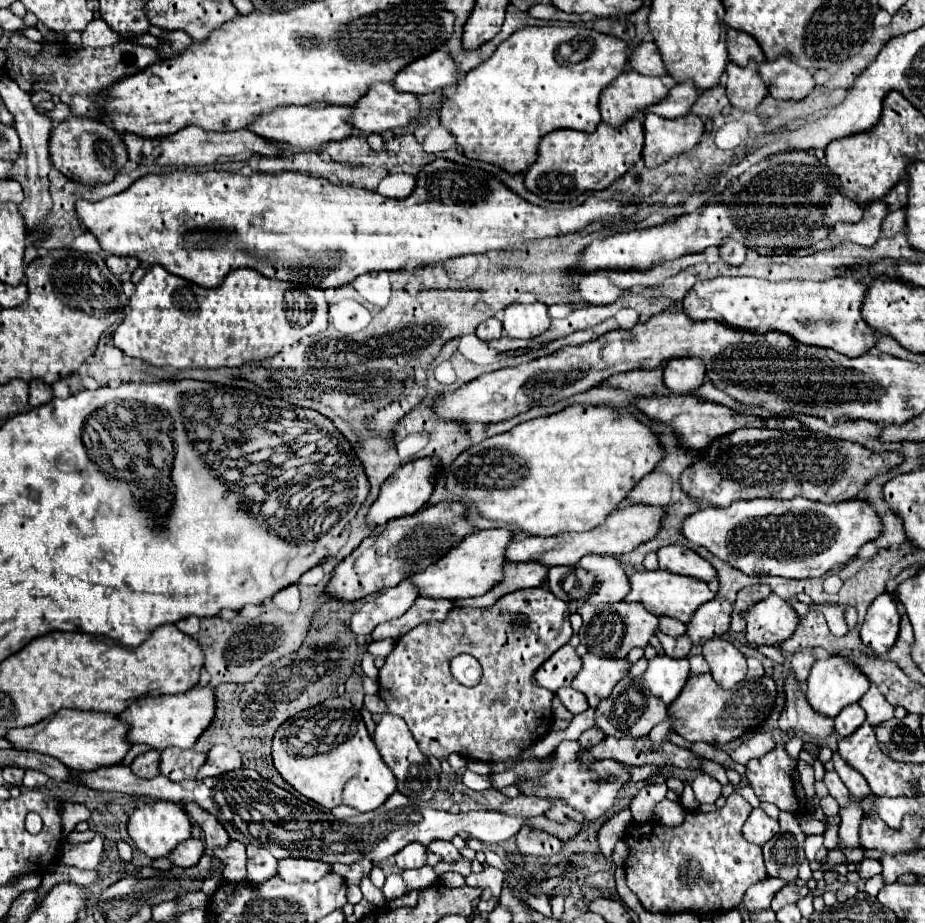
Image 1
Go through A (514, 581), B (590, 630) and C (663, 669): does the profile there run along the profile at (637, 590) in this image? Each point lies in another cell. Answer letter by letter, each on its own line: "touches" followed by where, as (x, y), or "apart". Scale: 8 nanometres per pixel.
A: apart
B: touches (642, 606)
C: apart

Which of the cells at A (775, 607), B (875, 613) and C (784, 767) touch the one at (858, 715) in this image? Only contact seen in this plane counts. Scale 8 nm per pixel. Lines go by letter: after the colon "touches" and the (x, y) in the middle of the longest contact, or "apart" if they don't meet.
A: apart
B: apart
C: apart

